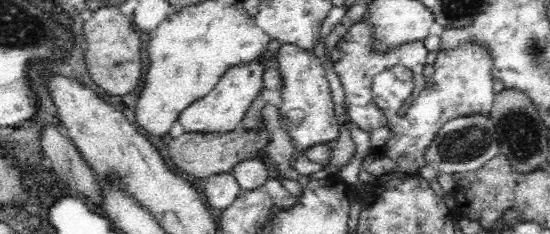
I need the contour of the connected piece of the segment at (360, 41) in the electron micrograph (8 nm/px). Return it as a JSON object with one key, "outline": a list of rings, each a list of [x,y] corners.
{"outline":[[[365,22],[354,23],[344,36],[338,40],[336,46],[330,51],[330,59],[333,69],[336,71],[339,81],[343,86],[345,94],[344,108],[348,119],[360,130],[372,133],[376,128],[386,126],[388,117],[384,109],[380,109],[374,101],[372,84],[374,78],[384,70],[388,70],[396,65],[402,65],[413,72],[413,90],[405,107],[409,107],[419,94],[426,90],[426,78],[422,75],[425,64],[428,64],[426,56],[429,50],[425,47],[424,41],[414,42],[414,44],[404,44],[392,52],[373,52],[371,50],[371,26]]]}

